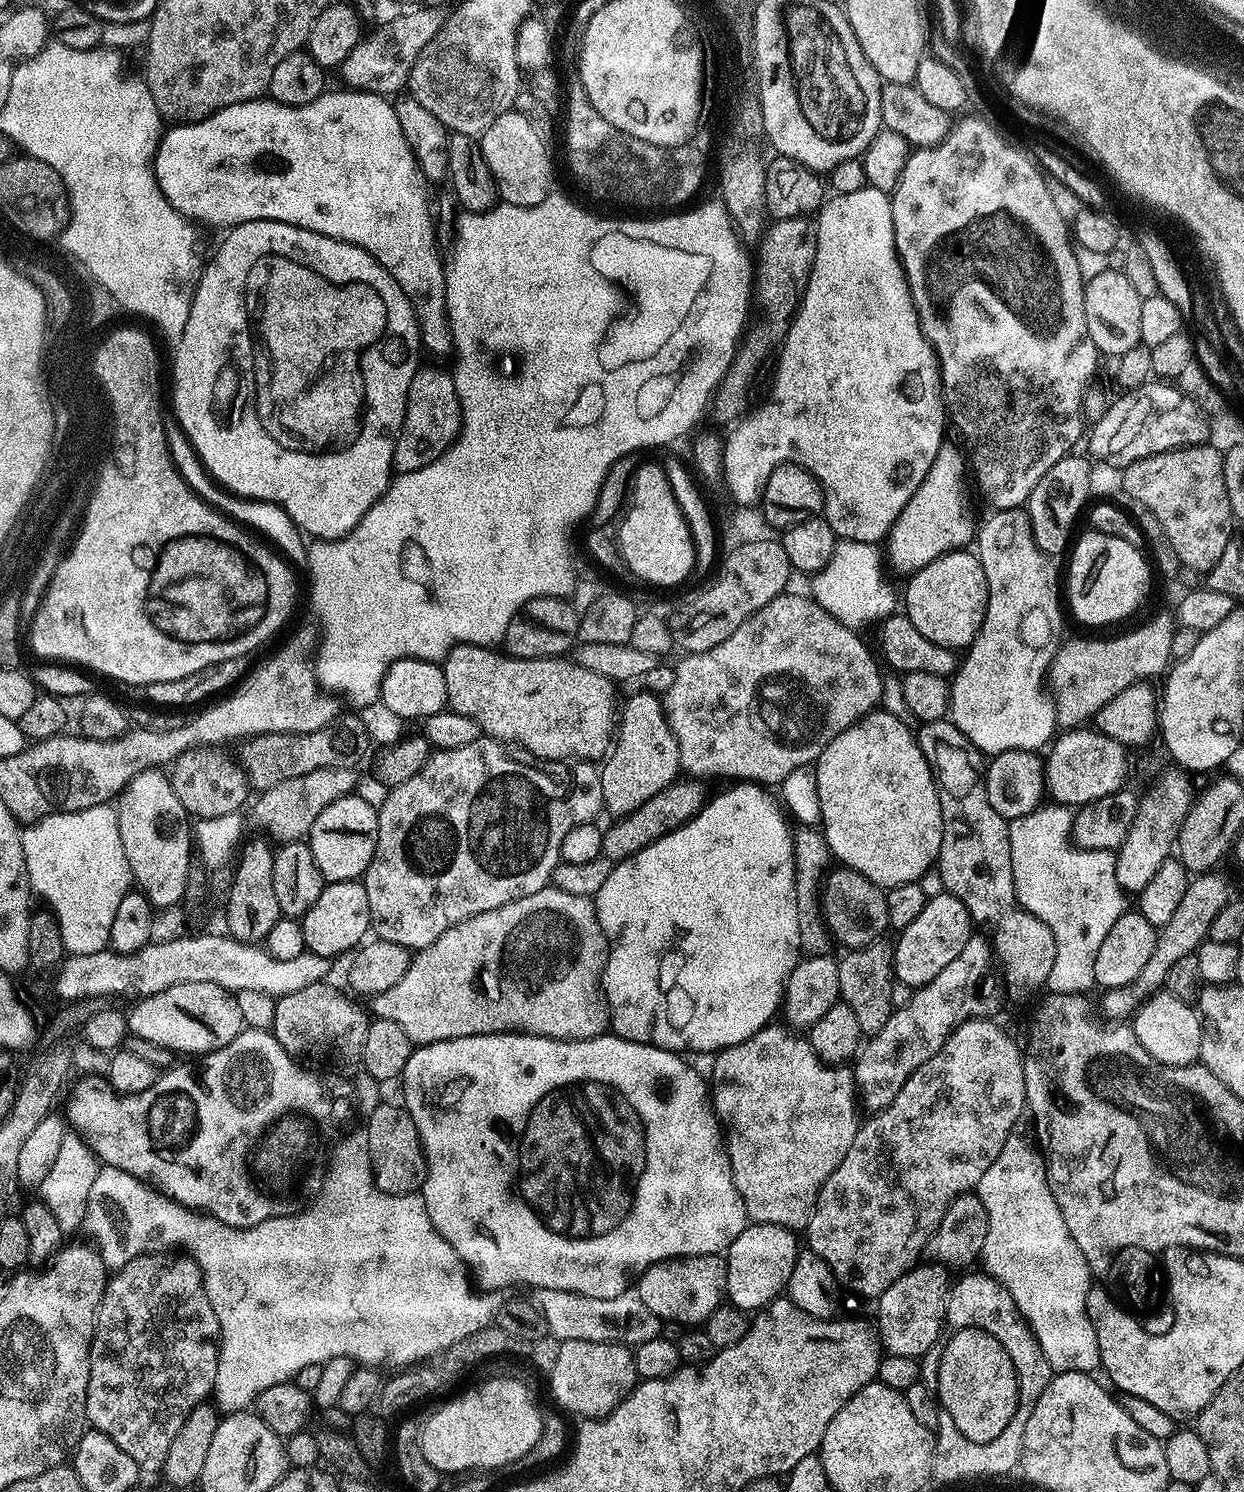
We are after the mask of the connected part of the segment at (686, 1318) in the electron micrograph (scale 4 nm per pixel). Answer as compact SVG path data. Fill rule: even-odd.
M711 1252L697 1256L675 1256L651 1264L635 1281L634 1290L661 1322L700 1326L726 1300L726 1266L723 1255Z

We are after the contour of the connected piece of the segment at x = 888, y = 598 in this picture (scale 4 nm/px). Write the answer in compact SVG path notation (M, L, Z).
M837 539L830 562L811 577L810 595L818 606L822 606L822 610L838 618L838 622L848 628L861 630L867 624L879 625L898 608L897 593L895 596L891 586L884 581L882 570L882 552L877 545Z

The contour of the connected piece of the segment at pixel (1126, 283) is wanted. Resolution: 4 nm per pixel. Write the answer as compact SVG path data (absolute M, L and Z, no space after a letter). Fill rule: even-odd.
M1108 266L1103 271L1089 275L1084 286L1084 305L1086 326L1097 353L1104 355L1105 352L1111 358L1118 358L1126 354L1126 350L1134 350L1134 346L1140 343L1142 298L1124 271L1116 269L1115 272Z

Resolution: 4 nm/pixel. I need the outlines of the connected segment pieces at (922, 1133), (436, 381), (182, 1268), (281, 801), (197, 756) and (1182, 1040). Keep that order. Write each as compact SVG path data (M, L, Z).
M992 1018L967 1020L954 1029L950 1038L942 1046L942 1050L938 1050L938 1054L934 1054L934 1058L922 1062L922 1066L918 1066L918 1070L914 1070L914 1074L910 1074L910 1078L906 1078L906 1086L902 1086L902 1090L898 1090L894 1102L890 1102L890 1106L886 1106L879 1114L869 1115L867 1117L869 1120L865 1124L863 1121L857 1127L854 1142L850 1142L850 1150L846 1150L846 1158L842 1158L842 1162L838 1162L834 1174L830 1174L830 1178L826 1178L816 1199L816 1208L812 1212L812 1217L808 1219L806 1244L814 1254L818 1254L824 1259L826 1266L832 1268L832 1272L836 1275L837 1285L841 1289L849 1288L856 1296L878 1298L886 1289L894 1286L894 1282L898 1282L898 1278L902 1278L902 1274L906 1274L916 1267L928 1240L942 1222L942 1214L946 1214L950 1202L954 1202L954 1198L971 1193L975 1189L976 1183L982 1178L982 1174L986 1174L986 1170L990 1170L990 1166L994 1166L994 1158L998 1158L998 1154L1002 1154L1002 1146L1006 1146L1008 1137L1013 1135L1015 1128L1012 1127L1019 1122L1020 1115L1026 1112L1024 1098L1026 1086L1024 1085L1024 1057L1021 1045L1019 1043L1016 1045L1012 1041L1011 1034L1006 1029L999 1028L995 1024L996 1022Z
M447 367L417 368L410 382L406 414L394 446L393 469L401 473L422 470L422 466L430 466L430 462L437 460L456 441L460 434L461 419L460 399L451 371Z
M145 1254L119 1265L111 1273L100 1296L92 1349L88 1355L87 1423L117 1443L144 1474L159 1473L163 1469L170 1442L174 1442L190 1413L205 1403L216 1387L220 1327L204 1289L204 1275L190 1258L168 1259L172 1258Z
M327 768L326 770L310 770L310 774L298 774L298 778L286 778L282 782L278 782L278 786L263 789L259 793L260 796L251 805L252 816L256 819L256 824L260 828L265 828L271 839L276 842L287 841L303 841L308 835L308 831L314 826L314 818L318 818L318 814L322 814L322 810L326 810L326 806L330 806L330 802L336 802L338 798L349 795L353 791L352 788L356 784L355 771L347 768Z
M220 746L187 748L170 765L170 779L178 802L182 802L189 817L199 819L216 818L218 815L239 813L243 804L249 803L250 785L244 769L224 753Z
M1167 990L1155 992L1136 1009L1130 1020L1133 1034L1142 1046L1146 1046L1146 1054L1166 1066L1186 1066L1199 1061L1202 1042L1200 1025L1199 1011L1189 1001L1174 998L1174 994Z

